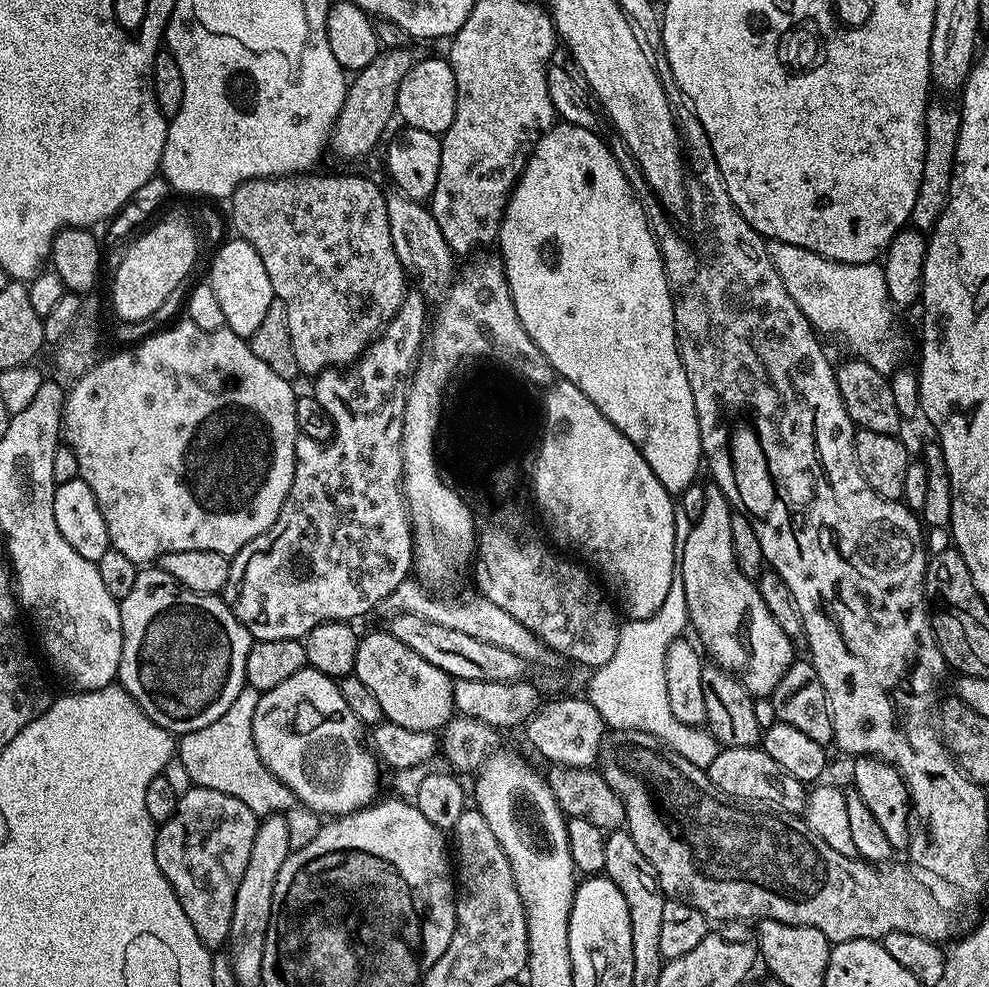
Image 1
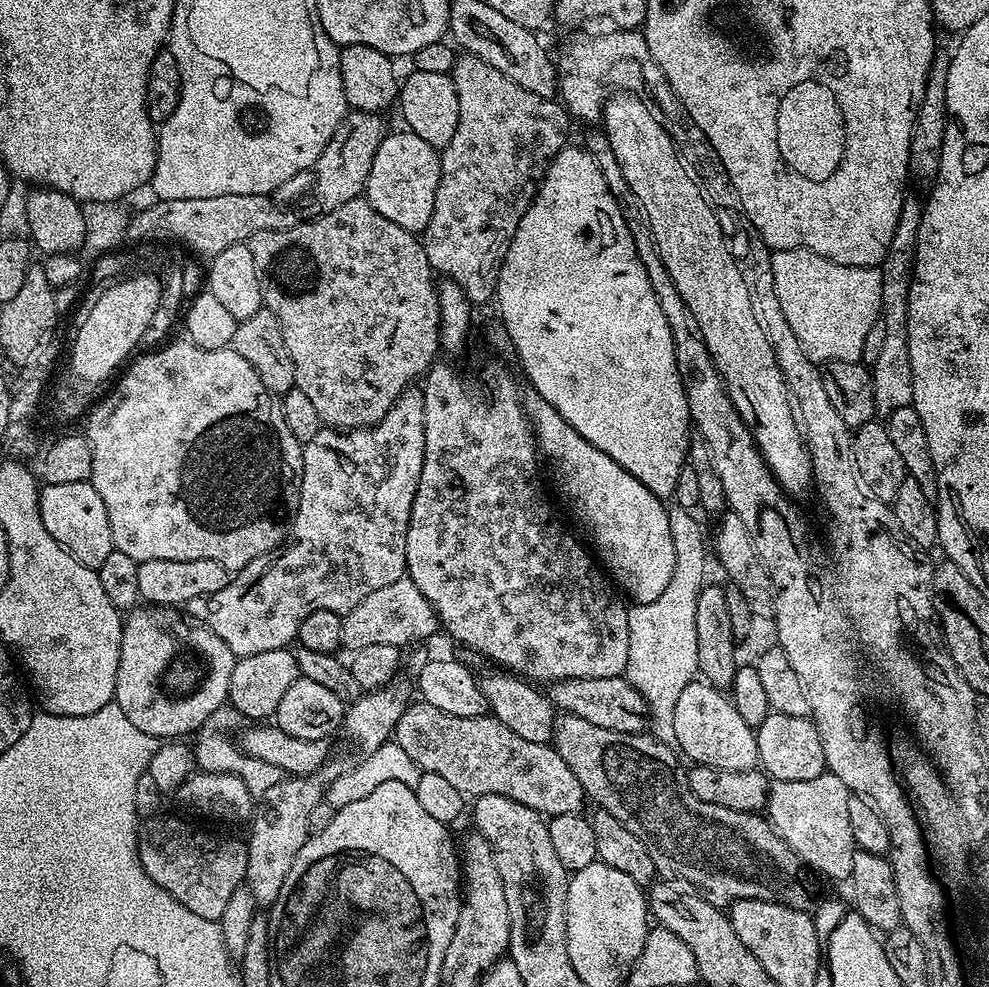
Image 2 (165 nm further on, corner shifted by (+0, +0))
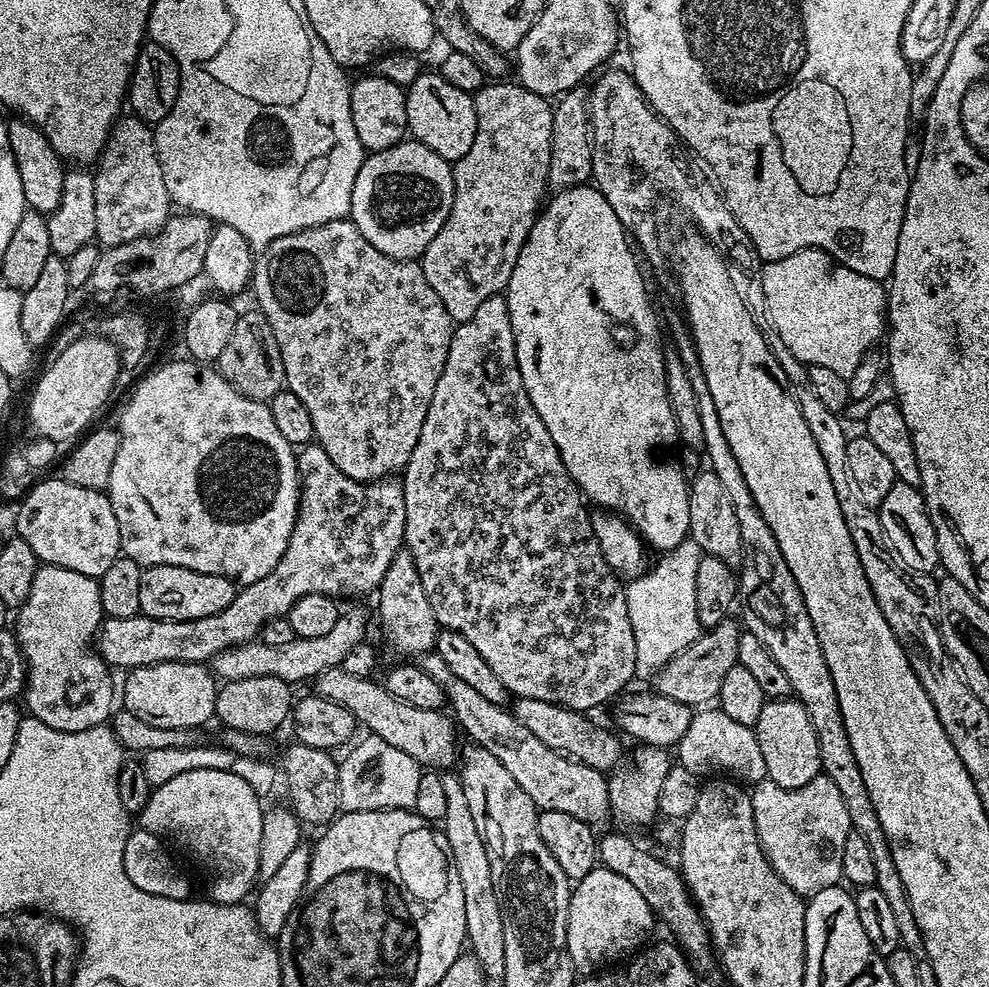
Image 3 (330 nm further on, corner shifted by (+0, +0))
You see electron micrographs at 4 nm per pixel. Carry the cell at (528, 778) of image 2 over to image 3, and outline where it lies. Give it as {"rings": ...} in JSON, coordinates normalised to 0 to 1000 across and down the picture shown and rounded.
{"rings":[[[348,676],[335,677],[319,686],[319,704],[349,716],[357,724],[361,735],[372,737],[377,746],[386,748],[386,752],[394,752],[401,760],[407,760],[433,780],[453,780],[462,773],[461,746],[463,735],[452,720],[444,717],[427,719],[427,715],[415,715],[415,711],[406,711],[394,703],[387,692],[376,687],[358,687],[358,683],[350,683]]]}

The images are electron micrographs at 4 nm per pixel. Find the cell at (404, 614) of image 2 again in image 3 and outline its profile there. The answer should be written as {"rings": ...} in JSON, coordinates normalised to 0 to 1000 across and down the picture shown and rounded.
{"rings":[[[360,616],[357,620],[352,618],[345,619],[342,631],[333,638],[332,641],[326,642],[322,646],[298,647],[293,650],[293,655],[269,655],[262,650],[254,652],[241,652],[237,657],[231,657],[228,661],[222,661],[213,670],[212,677],[215,682],[223,690],[228,689],[244,689],[245,687],[265,687],[266,685],[280,685],[282,689],[287,689],[293,695],[299,695],[302,689],[319,687],[330,679],[345,676],[350,667],[350,663],[354,663],[354,659],[358,659],[358,655],[369,651],[372,640],[372,628],[368,625],[368,620],[364,616]]]}

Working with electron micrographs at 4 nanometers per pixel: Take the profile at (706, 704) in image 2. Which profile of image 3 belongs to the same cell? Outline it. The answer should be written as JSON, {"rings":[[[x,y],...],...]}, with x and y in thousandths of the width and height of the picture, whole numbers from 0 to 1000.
{"rings":[[[724,715],[713,716],[701,724],[694,744],[690,744],[686,761],[687,777],[698,780],[705,788],[739,788],[741,791],[763,796],[777,785],[770,760],[766,760],[763,741],[750,736],[750,732],[742,732],[742,727],[738,727]]]}

